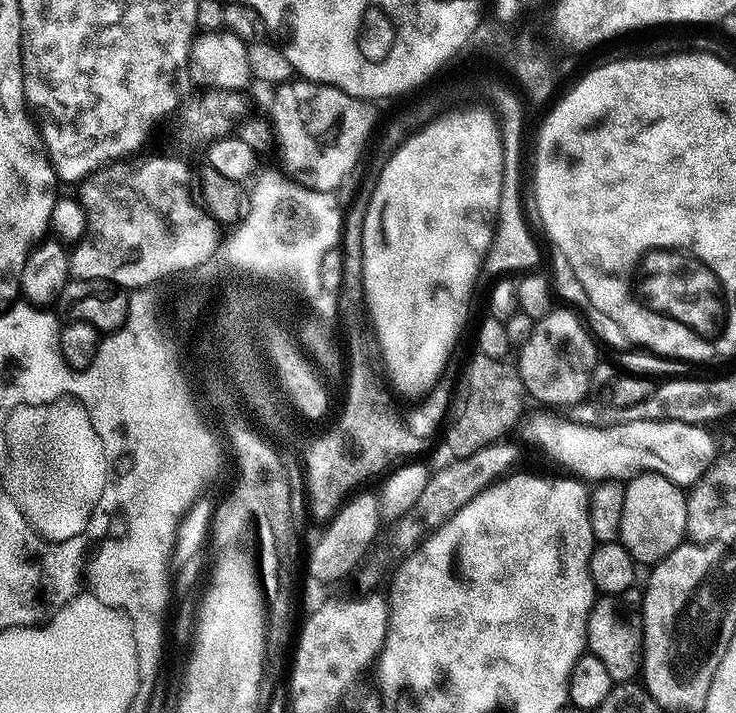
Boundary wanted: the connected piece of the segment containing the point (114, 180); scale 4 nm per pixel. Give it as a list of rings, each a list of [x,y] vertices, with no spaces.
[[[156,156],[153,160],[144,160],[141,164],[136,162],[113,162],[105,167],[96,169],[91,176],[79,185],[78,199],[86,210],[86,230],[81,240],[75,241],[68,258],[68,274],[73,280],[105,280],[111,284],[117,284],[125,290],[148,290],[159,280],[166,281],[179,271],[190,271],[198,263],[206,263],[210,260],[214,240],[218,237],[218,224],[207,212],[204,211],[195,201],[190,191],[190,168],[180,160],[172,156]]]

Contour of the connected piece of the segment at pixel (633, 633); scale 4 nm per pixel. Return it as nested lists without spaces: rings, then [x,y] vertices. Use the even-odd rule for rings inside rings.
[[[601,595],[588,615],[587,651],[599,658],[614,682],[632,682],[641,675],[644,662],[644,621],[632,598]]]

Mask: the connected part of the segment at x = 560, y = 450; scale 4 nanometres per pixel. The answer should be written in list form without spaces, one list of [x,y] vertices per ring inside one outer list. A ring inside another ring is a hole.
[[[540,416],[532,424],[532,436],[538,443],[544,446],[545,452],[553,456],[558,463],[564,468],[569,468],[569,473],[575,474],[581,481],[599,482],[601,480],[618,480],[621,482],[627,482],[634,476],[641,476],[643,472],[653,472],[654,474],[662,474],[666,478],[670,478],[670,482],[679,484],[681,486],[691,486],[697,484],[700,479],[706,475],[708,469],[716,463],[718,459],[718,451],[716,452],[716,440],[708,433],[707,427],[698,424],[687,424],[686,422],[674,422],[673,420],[639,420],[638,422],[630,422],[626,424],[612,424],[607,426],[608,428],[594,428],[590,424],[574,424],[572,422],[566,422],[564,420],[558,420],[550,416]]]

